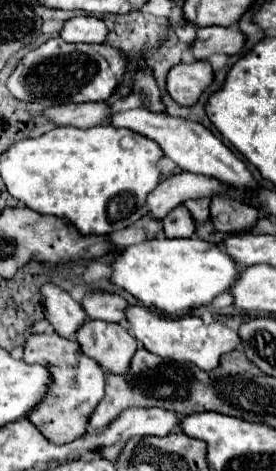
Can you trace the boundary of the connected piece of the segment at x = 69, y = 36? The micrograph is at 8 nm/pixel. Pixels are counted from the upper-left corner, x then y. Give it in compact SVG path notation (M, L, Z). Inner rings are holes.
M75 16L65 22L61 30L61 38L65 42L87 42L87 44L103 44L107 38L107 26L101 18L95 16Z

